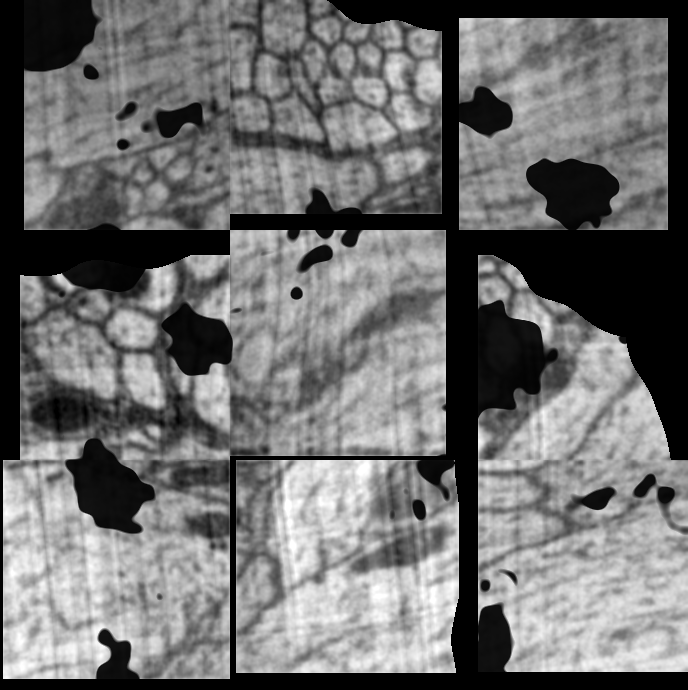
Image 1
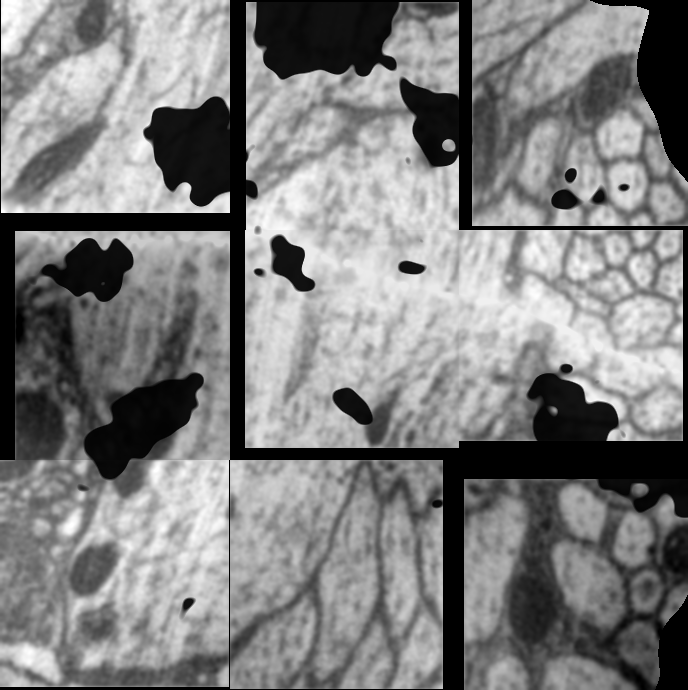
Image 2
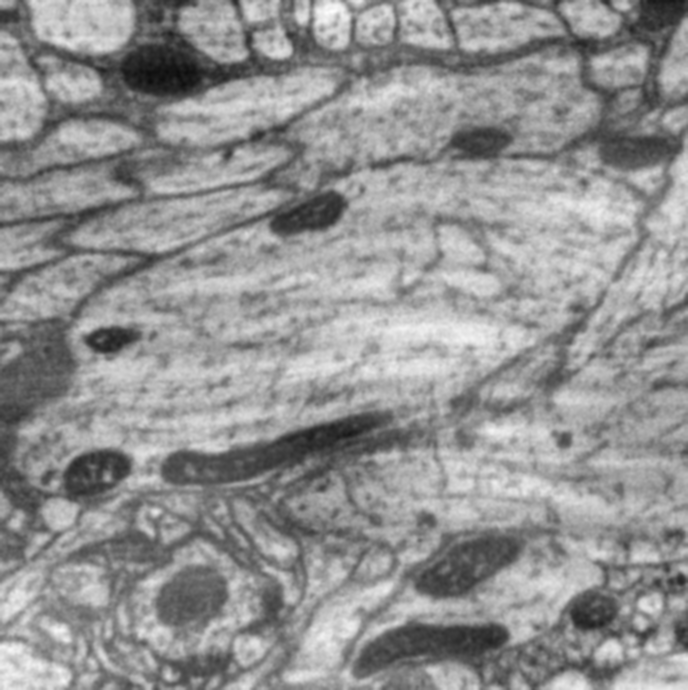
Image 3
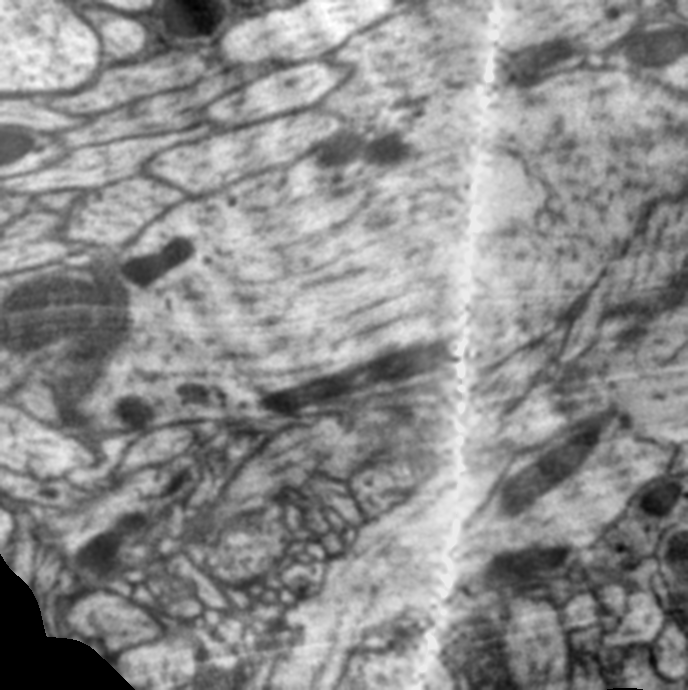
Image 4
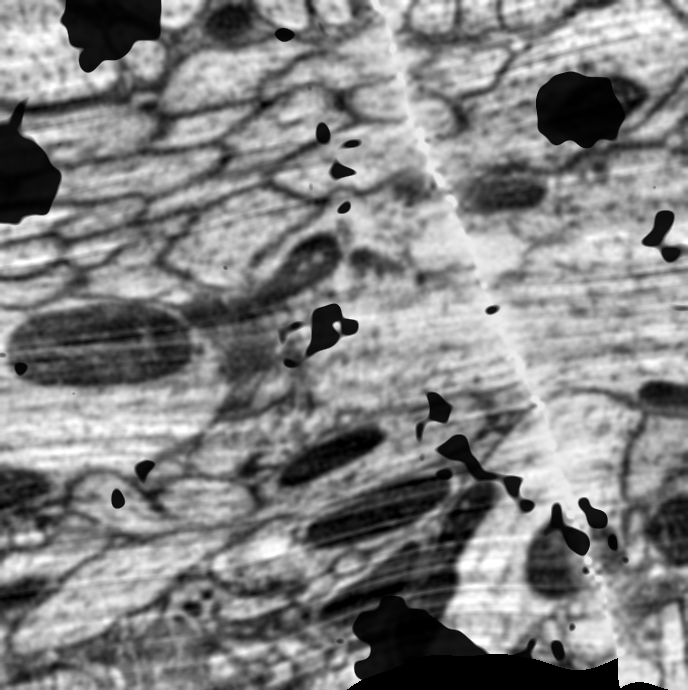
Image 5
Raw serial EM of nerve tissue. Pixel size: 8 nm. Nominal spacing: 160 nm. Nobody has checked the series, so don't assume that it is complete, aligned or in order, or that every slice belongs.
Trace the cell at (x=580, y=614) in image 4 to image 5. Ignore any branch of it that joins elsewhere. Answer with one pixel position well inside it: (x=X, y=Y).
(x=584, y=637)

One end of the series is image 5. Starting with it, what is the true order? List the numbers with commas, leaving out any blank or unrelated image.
5, 4, 3, 2, 1

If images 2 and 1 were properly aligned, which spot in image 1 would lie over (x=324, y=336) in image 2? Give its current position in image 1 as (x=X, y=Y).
(x=42, y=601)

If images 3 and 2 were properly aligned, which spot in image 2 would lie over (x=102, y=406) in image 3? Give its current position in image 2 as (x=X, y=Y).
(x=175, y=551)

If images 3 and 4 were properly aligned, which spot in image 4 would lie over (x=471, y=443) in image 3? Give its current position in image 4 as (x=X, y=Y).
(x=510, y=386)

